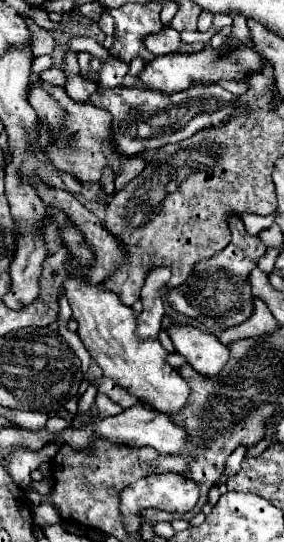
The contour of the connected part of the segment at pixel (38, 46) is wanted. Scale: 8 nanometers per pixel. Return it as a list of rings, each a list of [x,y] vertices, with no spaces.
[[[27,17],[25,21],[27,21],[29,29],[33,29],[31,35],[33,35],[33,39],[35,39],[35,55],[37,55],[37,57],[41,57],[41,55],[51,55],[53,45],[55,45],[51,33],[45,31],[43,27],[39,27],[39,25],[37,25],[33,19],[29,19],[29,17]]]

